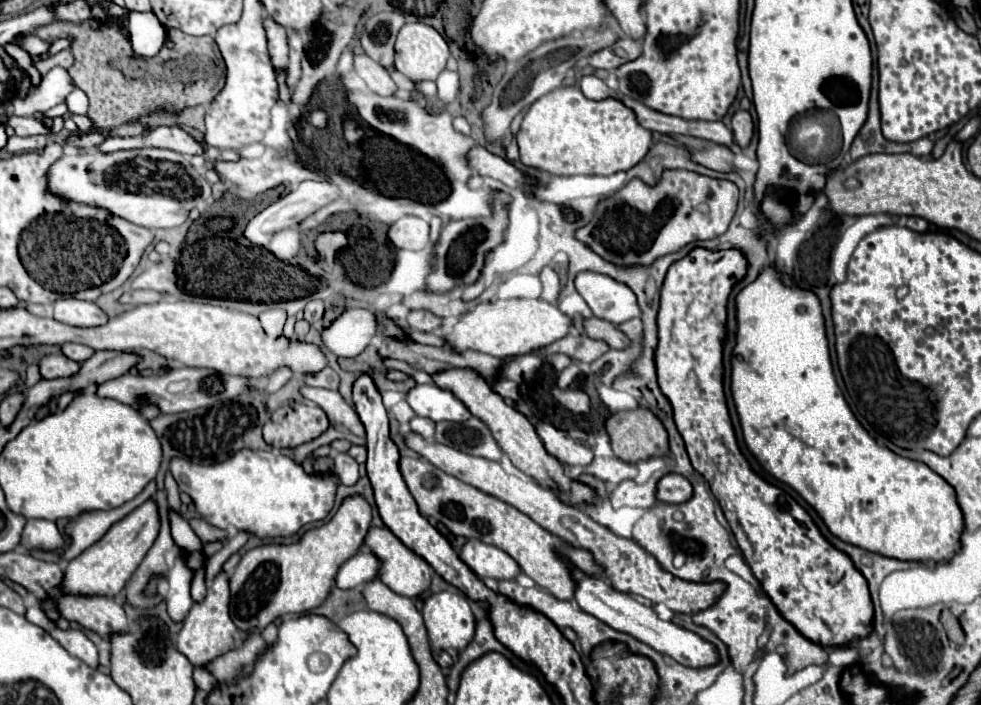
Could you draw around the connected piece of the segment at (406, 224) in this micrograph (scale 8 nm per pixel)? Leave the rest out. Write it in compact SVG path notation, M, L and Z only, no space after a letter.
M403 216L389 228L389 240L397 248L423 250L429 246L429 222L417 216Z

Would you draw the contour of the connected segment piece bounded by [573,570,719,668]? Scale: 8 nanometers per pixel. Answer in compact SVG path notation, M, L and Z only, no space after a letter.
M573 570L573 578L577 582L575 600L581 606L581 610L593 614L595 618L609 624L611 628L635 636L637 640L653 646L657 652L661 652L665 656L671 656L673 660L677 660L679 664L689 666L689 668L705 668L705 666L713 666L713 664L719 662L719 652L711 642L703 640L701 636L697 636L691 630L685 630L683 626L661 620L651 608L639 604L633 596L629 596L625 592L619 592L619 590L613 590L613 586L609 586L607 580L587 576L579 570Z

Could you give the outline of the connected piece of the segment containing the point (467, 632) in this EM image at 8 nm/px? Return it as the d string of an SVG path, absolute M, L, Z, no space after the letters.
M433 594L425 600L421 612L429 642L437 650L461 652L475 636L475 616L463 594Z

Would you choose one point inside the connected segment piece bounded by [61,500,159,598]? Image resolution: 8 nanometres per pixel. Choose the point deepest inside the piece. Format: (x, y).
(104, 569)

